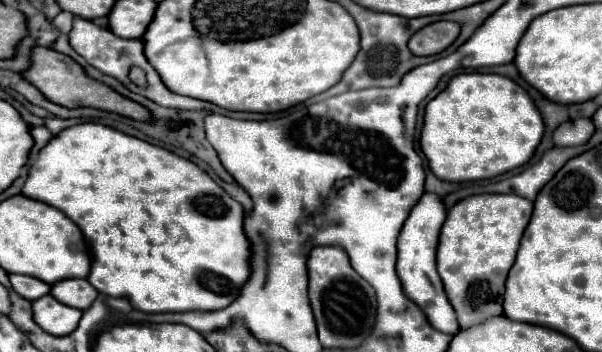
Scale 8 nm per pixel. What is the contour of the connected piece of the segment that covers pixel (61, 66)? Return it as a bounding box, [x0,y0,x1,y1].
[21,46,149,120]

